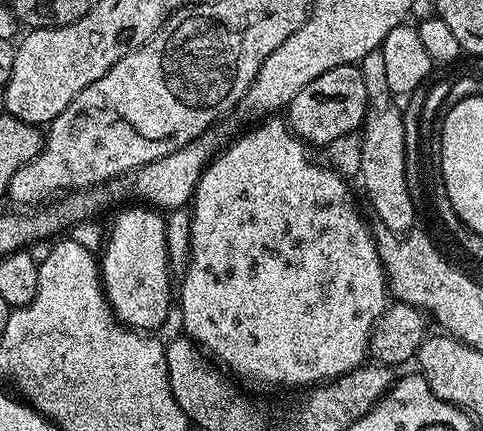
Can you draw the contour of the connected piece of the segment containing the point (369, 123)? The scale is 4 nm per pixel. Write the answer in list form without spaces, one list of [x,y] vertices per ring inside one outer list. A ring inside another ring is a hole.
[[[374,106],[365,116],[362,141],[362,161],[359,182],[365,186],[365,195],[377,214],[380,226],[398,233],[405,233],[414,226],[411,193],[407,185],[405,160],[405,117],[400,106]]]

